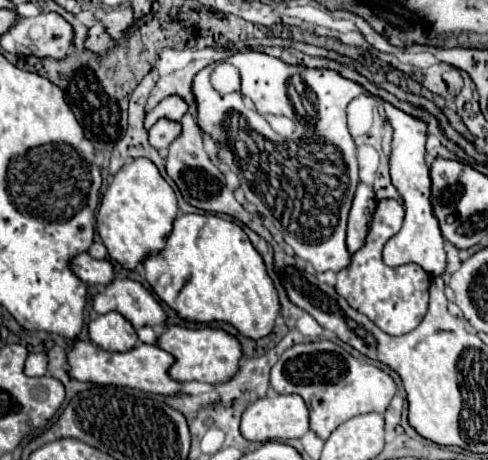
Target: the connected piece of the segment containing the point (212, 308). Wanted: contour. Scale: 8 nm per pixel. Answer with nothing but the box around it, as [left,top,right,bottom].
[143,213,279,339]

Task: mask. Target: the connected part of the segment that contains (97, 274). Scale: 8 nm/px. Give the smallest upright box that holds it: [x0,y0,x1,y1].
[73,253,113,285]

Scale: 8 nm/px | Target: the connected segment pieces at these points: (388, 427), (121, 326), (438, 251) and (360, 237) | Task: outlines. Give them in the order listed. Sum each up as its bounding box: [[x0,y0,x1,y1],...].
[[383,395,403,433],[89,311,139,351],[383,109,447,275],[347,183,375,253]]

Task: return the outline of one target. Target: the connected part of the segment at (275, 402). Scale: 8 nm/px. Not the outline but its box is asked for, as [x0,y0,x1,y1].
[241,395,309,443]

